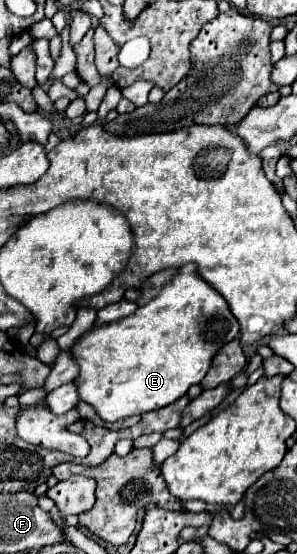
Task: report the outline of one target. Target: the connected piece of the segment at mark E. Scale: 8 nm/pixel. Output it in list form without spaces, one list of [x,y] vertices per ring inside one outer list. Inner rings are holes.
[[[194,264],[182,266],[176,278],[146,306],[130,314],[124,320],[104,324],[86,332],[74,342],[72,354],[80,364],[80,374],[76,378],[80,398],[96,408],[100,418],[106,422],[116,422],[126,416],[144,414],[150,410],[164,408],[176,398],[184,396],[190,386],[200,384],[212,366],[216,350],[240,336],[240,324],[228,308],[224,296],[208,286],[208,282],[198,274]]]

